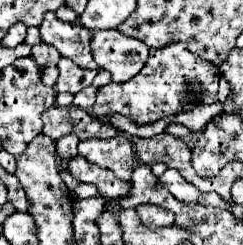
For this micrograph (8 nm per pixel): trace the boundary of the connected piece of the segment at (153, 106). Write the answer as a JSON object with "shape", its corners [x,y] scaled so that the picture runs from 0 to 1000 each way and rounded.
{"shape":[[[712,176],[704,192],[621,200],[588,290],[572,290],[572,306],[556,306],[523,339],[449,339],[416,355],[399,371],[383,461],[399,478],[457,478],[481,461],[481,469],[531,478],[556,510],[638,502],[671,478],[704,478],[704,469],[786,445],[786,420],[761,412],[778,331],[811,331],[835,355],[835,429],[885,420],[901,322],[909,322],[901,282],[868,273],[868,257],[770,208],[761,176]]]}

